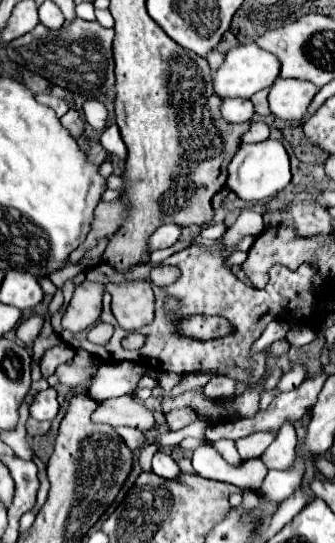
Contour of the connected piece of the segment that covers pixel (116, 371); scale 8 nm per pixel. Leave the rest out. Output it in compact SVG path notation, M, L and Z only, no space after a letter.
M130 361L104 363L98 367L94 377L90 379L88 393L96 401L130 395L142 375L146 375L146 367L132 365Z

